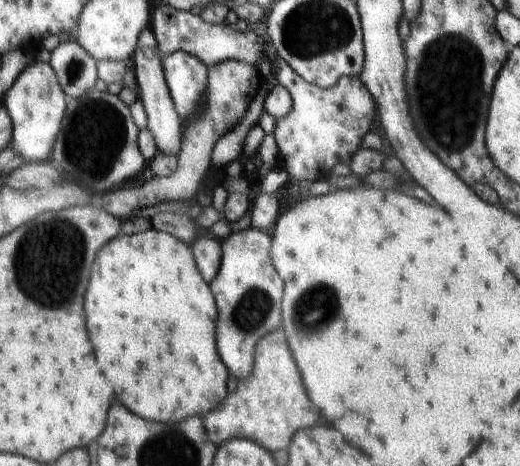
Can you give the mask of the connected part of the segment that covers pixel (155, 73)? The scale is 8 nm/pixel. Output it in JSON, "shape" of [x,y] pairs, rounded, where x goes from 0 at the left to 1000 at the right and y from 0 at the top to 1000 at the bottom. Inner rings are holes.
{"shape":[[[290,58],[267,73],[265,94],[250,129],[258,137],[262,180],[267,187],[271,217],[283,242],[287,281],[296,294],[302,320],[317,330],[342,333],[352,303],[352,260],[340,247],[312,146],[313,118]]]}

